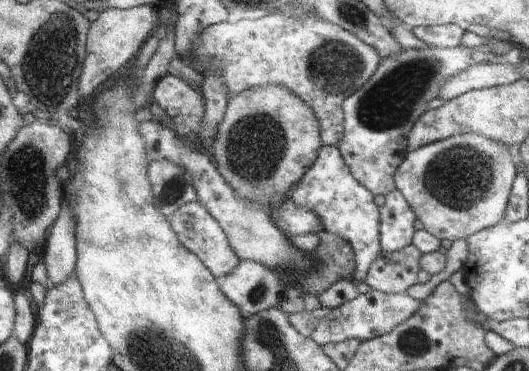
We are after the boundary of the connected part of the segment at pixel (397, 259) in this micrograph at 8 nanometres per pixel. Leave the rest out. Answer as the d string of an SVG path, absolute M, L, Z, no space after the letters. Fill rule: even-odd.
M411 242L401 251L381 251L371 263L363 283L381 293L406 293L407 289L417 282L417 273L421 269L419 259L421 251Z

